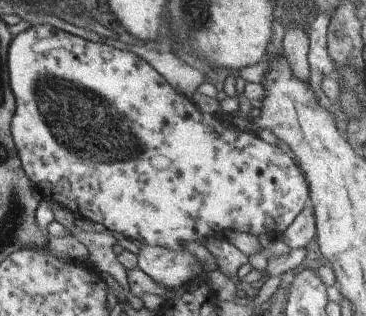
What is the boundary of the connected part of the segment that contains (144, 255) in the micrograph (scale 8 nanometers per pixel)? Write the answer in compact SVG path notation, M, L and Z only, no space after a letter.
M142 246L136 264L149 278L166 287L179 287L190 277L204 275L201 262L188 251Z

